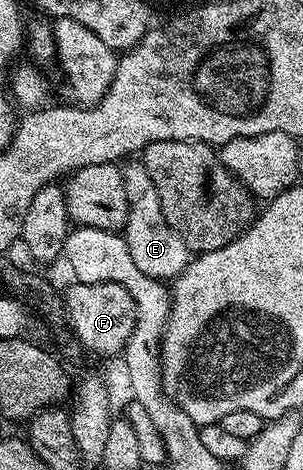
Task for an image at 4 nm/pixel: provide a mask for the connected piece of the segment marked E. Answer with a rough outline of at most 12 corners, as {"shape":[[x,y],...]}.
{"shape":[[143,161],[123,167],[122,235],[140,271],[174,280],[190,251]]}

